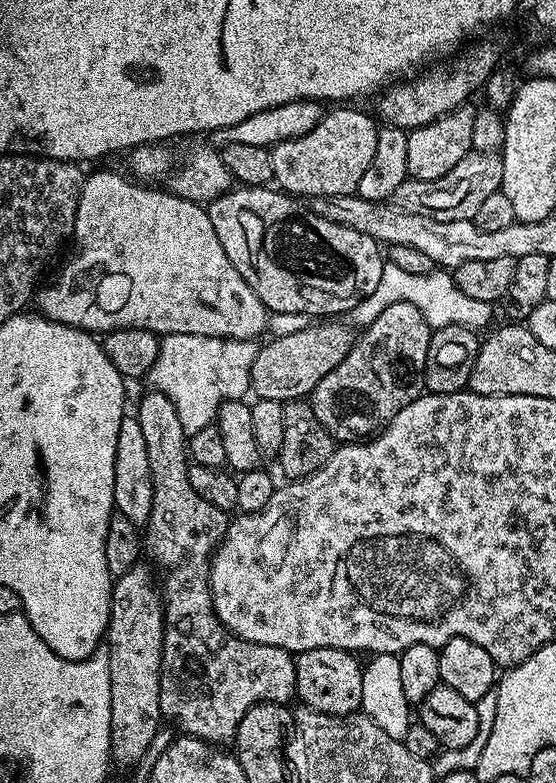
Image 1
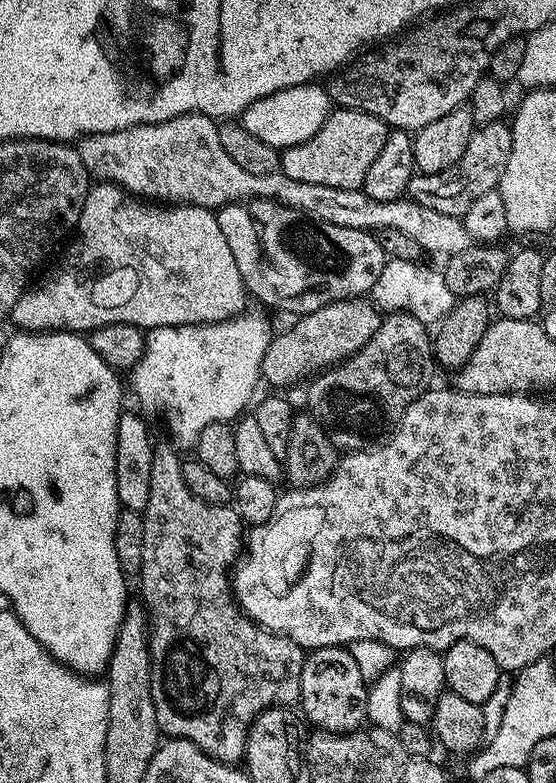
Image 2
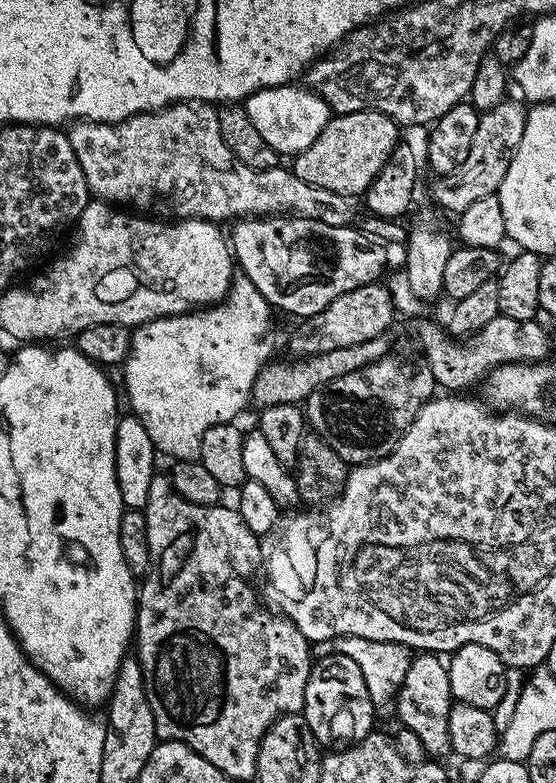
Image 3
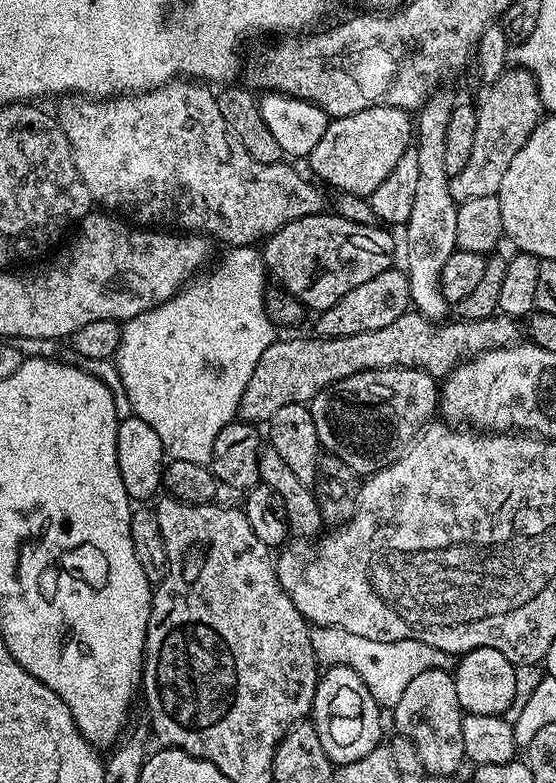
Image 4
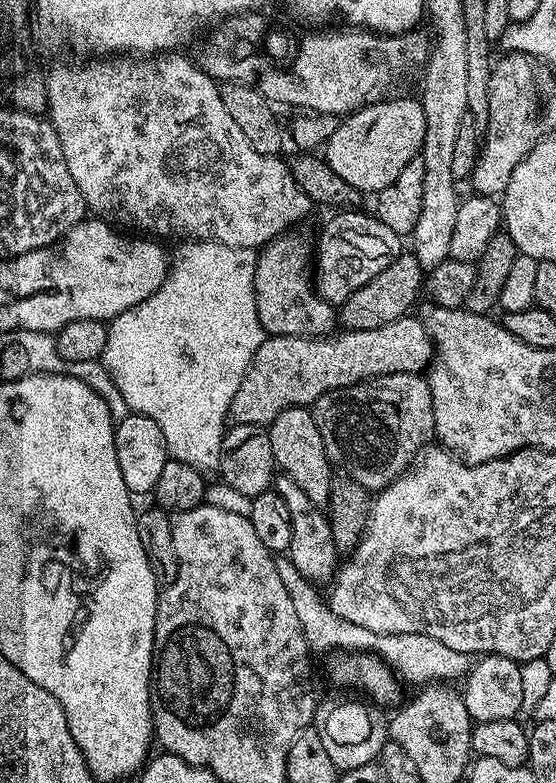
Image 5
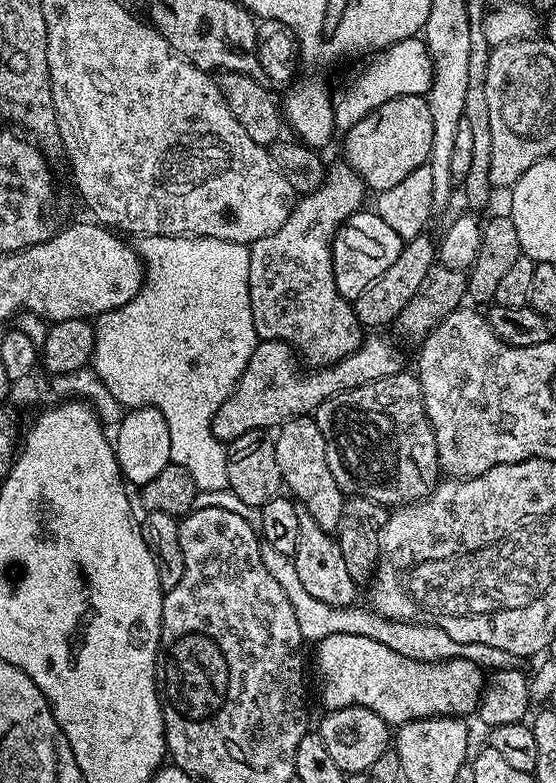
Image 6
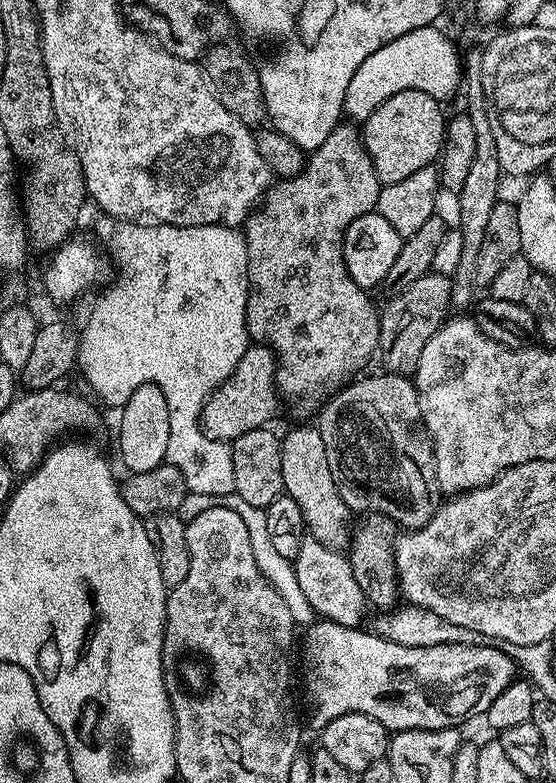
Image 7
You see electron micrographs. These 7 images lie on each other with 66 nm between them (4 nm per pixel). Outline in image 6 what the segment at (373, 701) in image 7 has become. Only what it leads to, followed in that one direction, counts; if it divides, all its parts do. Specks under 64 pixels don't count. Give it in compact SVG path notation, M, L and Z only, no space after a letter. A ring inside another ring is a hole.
M330 634L328 638L318 641L315 648L316 672L320 675L320 700L328 710L354 707L374 710L374 714L378 714L378 718L388 725L399 726L427 716L471 717L471 712L473 715L479 709L480 697L484 695L486 672L474 661L455 659L431 664L398 654L390 650L390 646L382 646L382 642L374 642L374 638L358 634Z

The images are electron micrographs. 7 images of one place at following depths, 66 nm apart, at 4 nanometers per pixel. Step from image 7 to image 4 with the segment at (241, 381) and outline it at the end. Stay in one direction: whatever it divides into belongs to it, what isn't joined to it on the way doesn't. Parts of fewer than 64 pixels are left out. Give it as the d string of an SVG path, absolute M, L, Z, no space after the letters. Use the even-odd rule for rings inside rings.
M409 310L404 312L394 322L381 326L379 330L366 330L366 334L350 334L349 336L330 336L327 338L311 338L312 340L284 340L277 338L270 346L266 346L262 358L258 358L258 366L246 386L242 390L242 402L238 413L241 421L259 425L271 418L281 406L291 404L308 404L326 386L342 382L342 378L350 378L366 370L379 368L420 368L426 374L437 378L449 376L457 364L472 359L472 357L489 352L495 348L507 348L509 344L517 343L522 336L515 319L503 314L487 316L481 320L457 319L456 324L427 320L421 312Z

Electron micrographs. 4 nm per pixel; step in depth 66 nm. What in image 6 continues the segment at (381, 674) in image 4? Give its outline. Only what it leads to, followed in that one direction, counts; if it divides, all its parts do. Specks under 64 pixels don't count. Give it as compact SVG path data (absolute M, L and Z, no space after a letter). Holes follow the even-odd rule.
M261 543L262 562L266 562L266 570L270 570L271 576L282 586L286 598L290 598L290 606L294 606L294 618L298 618L298 630L305 641L318 642L322 638L328 638L330 634L358 634L366 638L374 638L374 642L382 642L382 646L390 646L403 656L409 656L415 660L425 660L435 664L442 660L442 653L449 652L450 634L446 634L441 628L431 622L413 622L410 620L387 620L372 611L369 607L356 608L335 608L326 602L318 602L302 586L298 579L298 570L294 570L292 557L274 550L274 546Z

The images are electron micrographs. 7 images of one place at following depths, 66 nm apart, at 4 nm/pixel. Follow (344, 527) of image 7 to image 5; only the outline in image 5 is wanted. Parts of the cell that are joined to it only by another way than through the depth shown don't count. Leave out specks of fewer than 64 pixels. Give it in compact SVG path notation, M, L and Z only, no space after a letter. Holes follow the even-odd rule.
M307 407L282 410L282 414L278 414L278 418L274 418L271 424L267 425L267 429L275 467L283 475L294 478L295 484L306 493L310 502L327 505L334 479L334 468L326 454L324 439L311 411Z

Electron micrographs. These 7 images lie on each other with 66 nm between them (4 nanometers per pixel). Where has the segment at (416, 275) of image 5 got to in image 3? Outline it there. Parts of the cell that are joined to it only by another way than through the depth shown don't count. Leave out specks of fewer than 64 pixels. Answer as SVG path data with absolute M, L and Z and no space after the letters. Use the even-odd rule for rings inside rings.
M383 283L358 286L342 298L334 298L326 310L307 317L296 328L296 333L288 340L288 348L293 357L317 356L326 350L342 350L342 346L358 346L358 342L370 342L370 338L385 335L396 316L396 304L391 292Z

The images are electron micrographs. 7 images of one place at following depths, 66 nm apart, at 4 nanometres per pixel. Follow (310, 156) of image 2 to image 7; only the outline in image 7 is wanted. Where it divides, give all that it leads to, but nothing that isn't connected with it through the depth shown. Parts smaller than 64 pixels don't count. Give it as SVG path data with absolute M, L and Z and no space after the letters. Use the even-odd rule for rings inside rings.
M402 90L387 98L377 106L372 114L362 122L362 139L364 148L372 160L374 170L378 174L381 185L402 182L402 178L414 174L414 170L433 167L439 161L441 152L444 151L444 129L446 125L446 114L443 113L441 101L422 90Z

